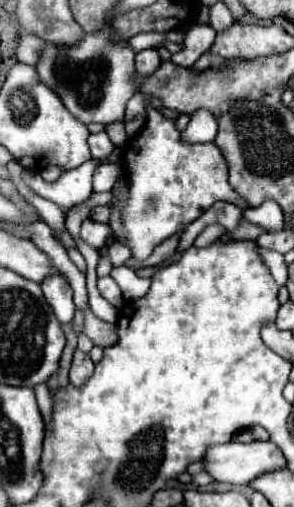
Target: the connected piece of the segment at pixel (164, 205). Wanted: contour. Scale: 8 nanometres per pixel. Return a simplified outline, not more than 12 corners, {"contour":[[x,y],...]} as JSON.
{"contour":[[146,106],[122,222],[144,260],[214,202],[248,208],[216,144]]}

